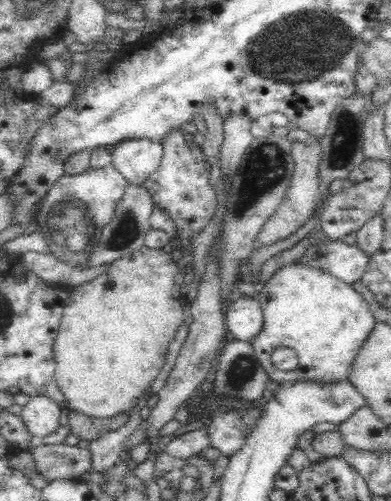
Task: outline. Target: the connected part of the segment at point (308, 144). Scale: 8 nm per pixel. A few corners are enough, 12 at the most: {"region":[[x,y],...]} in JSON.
{"region":[[305,130],[286,136],[295,161],[285,198],[255,245],[289,238],[319,201],[321,141]]}

